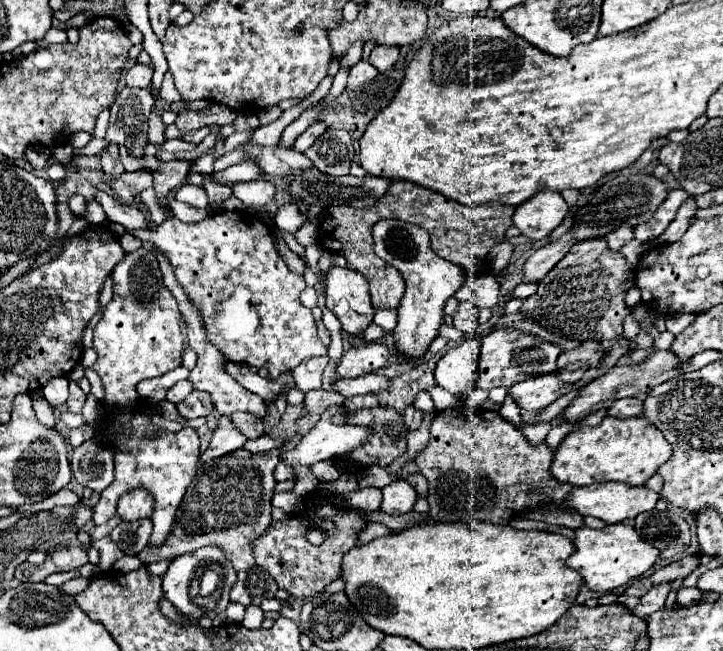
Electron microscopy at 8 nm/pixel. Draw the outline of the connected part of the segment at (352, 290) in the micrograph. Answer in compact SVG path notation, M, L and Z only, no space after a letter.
M330 267L326 273L326 309L338 317L346 333L362 335L374 317L364 275L348 267Z

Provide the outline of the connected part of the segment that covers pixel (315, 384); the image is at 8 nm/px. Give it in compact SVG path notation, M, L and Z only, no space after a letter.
M310 357L292 371L292 377L304 393L310 389L320 389L322 387L322 371L326 369L326 365L328 365L328 357Z

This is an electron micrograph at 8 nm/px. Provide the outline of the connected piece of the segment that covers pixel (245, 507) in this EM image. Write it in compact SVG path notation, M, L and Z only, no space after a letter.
M236 449L234 453L220 457L216 463L202 465L206 471L200 469L188 485L166 541L162 545L148 545L136 557L148 565L156 561L174 561L176 557L192 553L200 547L218 547L224 551L224 557L232 563L236 573L248 571L254 565L250 539L262 535L262 531L266 531L272 523L270 499L276 485L272 473L280 453L280 449L264 453Z

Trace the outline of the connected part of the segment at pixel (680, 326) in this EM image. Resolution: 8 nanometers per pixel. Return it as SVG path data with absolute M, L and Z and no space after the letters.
M677 313L677 314L669 314L666 317L666 328L669 332L674 335L678 335L681 333L688 325L690 325L694 319L696 318L696 314L687 314L687 313Z

